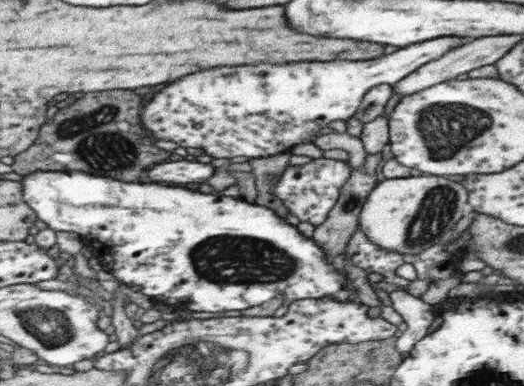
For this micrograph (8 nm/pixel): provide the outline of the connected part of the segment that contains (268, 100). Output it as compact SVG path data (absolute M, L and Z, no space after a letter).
M445 36L431 43L403 47L373 61L303 61L285 65L245 65L245 67L215 67L177 79L159 91L147 107L143 107L143 126L163 141L175 141L181 147L199 147L215 159L233 157L271 157L290 151L293 145L305 143L310 135L319 135L331 121L346 121L355 114L361 97L381 83L393 86L425 63L439 58L445 51L463 45L460 37Z

